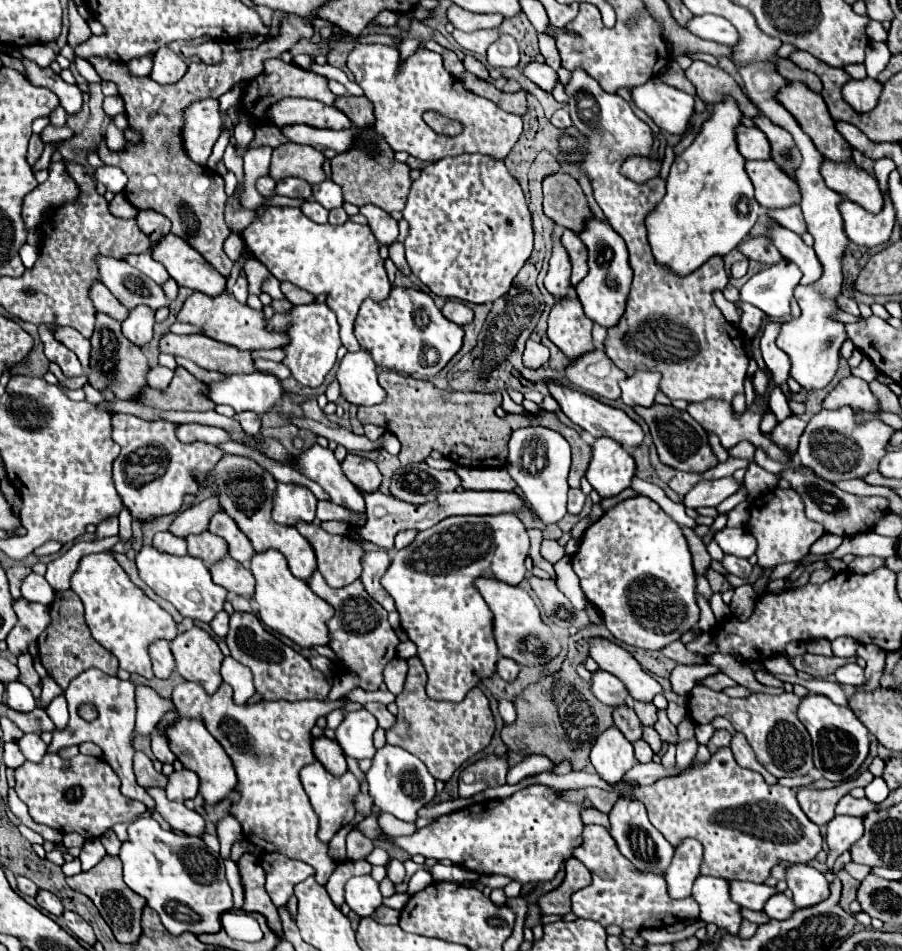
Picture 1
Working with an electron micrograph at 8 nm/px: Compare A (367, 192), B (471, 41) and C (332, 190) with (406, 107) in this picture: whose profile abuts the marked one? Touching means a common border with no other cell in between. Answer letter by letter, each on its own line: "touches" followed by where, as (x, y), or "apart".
A: touches (384, 137)
B: apart
C: apart

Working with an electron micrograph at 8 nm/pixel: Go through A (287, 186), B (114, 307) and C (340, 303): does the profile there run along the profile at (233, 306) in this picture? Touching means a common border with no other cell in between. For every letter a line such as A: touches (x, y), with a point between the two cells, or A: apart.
A: apart
B: apart
C: apart

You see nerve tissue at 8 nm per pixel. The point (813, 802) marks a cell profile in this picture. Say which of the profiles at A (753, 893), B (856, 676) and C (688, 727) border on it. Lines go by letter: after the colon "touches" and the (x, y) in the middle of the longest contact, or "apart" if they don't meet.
A: apart
B: apart
C: apart

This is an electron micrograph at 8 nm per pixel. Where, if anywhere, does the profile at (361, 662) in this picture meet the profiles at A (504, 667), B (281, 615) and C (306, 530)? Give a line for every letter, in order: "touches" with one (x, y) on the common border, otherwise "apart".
A: apart
B: touches (328, 603)
C: touches (330, 585)

